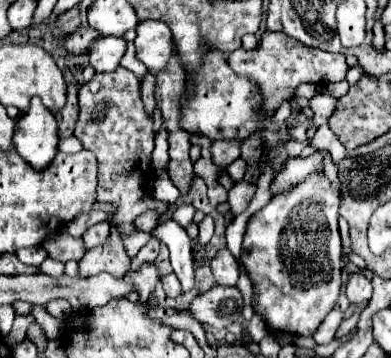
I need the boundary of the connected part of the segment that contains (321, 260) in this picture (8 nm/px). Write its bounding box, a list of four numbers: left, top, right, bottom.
[241,173,341,335]

